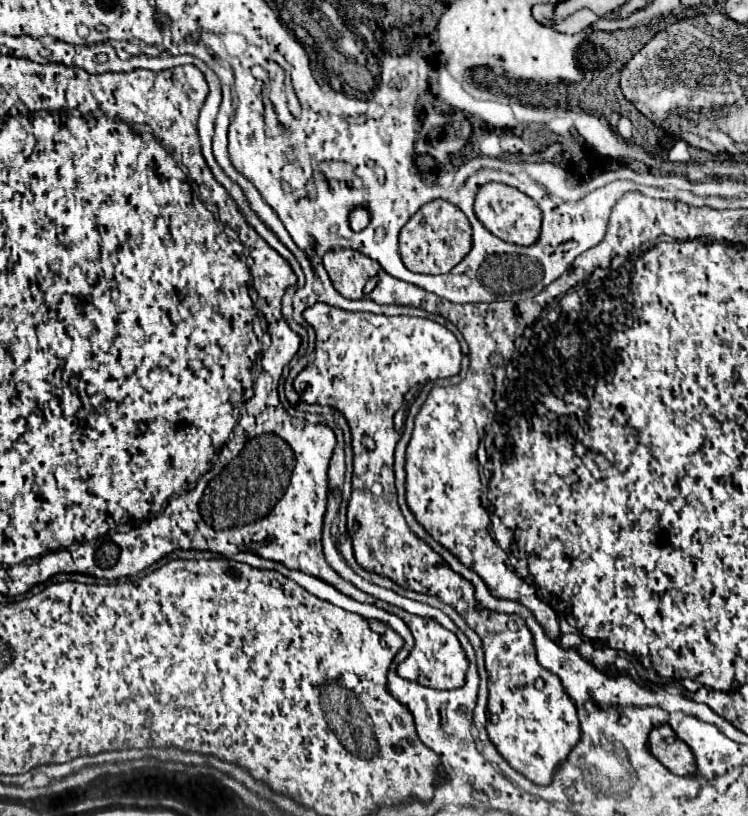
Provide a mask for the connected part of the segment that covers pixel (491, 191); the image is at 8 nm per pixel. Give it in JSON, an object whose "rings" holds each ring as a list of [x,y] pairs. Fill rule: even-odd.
{"rings":[[[498,182],[484,184],[480,188],[480,192],[476,194],[474,212],[476,212],[478,220],[484,224],[484,228],[490,230],[494,236],[498,236],[504,242],[530,246],[539,237],[542,220],[540,208],[536,208],[536,202],[532,198],[528,198],[526,194],[522,194],[520,190],[516,190],[512,186],[498,184]]]}

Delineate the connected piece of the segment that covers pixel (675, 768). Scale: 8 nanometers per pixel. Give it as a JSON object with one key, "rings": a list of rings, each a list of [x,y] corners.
{"rings":[[[664,724],[650,732],[650,752],[678,776],[694,776],[698,772],[696,758],[688,744],[684,744],[676,732]]]}

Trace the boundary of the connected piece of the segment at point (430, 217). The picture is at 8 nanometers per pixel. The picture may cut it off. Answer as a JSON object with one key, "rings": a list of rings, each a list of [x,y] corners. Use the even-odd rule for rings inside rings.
{"rings":[[[434,200],[434,202],[424,204],[406,222],[406,226],[400,232],[402,262],[410,272],[418,272],[418,274],[450,272],[470,252],[470,246],[472,246],[470,224],[464,212],[446,200]]]}

